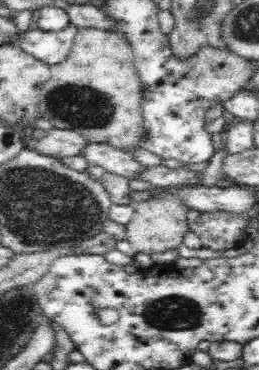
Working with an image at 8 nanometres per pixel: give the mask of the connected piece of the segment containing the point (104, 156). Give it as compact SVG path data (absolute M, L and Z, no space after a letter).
M89 143L81 149L79 155L83 156L89 164L100 166L107 173L123 178L133 178L144 169L131 155L106 143Z

